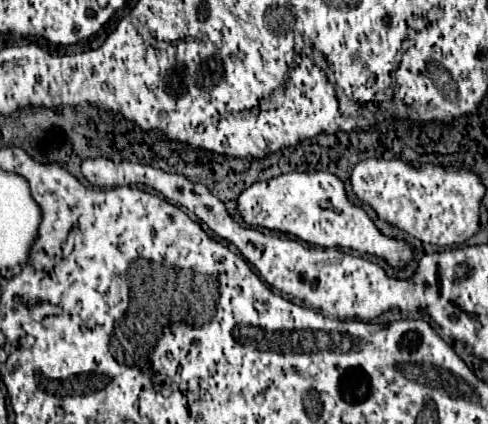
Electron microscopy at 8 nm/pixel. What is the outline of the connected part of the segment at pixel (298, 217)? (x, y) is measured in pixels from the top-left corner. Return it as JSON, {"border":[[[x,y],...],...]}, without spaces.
{"border":[[[290,172],[266,182],[256,182],[240,192],[236,210],[248,226],[288,233],[314,246],[338,246],[368,252],[388,260],[396,268],[408,264],[412,258],[408,244],[382,236],[368,218],[366,210],[348,202],[344,182],[330,172]]]}

